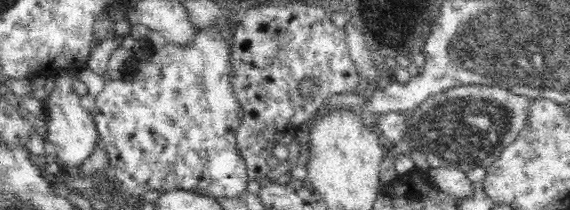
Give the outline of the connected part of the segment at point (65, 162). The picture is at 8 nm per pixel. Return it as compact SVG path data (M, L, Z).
M62 69L54 78L54 90L49 98L43 101L48 140L57 152L57 168L76 170L82 167L97 149L97 143L100 141L99 131L94 116L82 107L81 97L74 92L76 75L70 70Z

